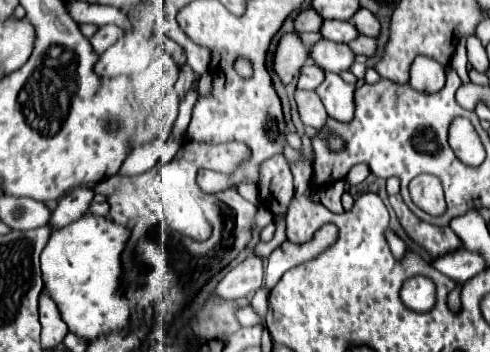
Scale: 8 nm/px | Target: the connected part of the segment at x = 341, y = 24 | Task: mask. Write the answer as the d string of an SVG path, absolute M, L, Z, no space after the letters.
M322 20L322 28L320 28L320 34L326 38L326 40L332 40L332 42L350 42L358 36L358 30L354 28L354 24L350 22L344 22L344 20Z

